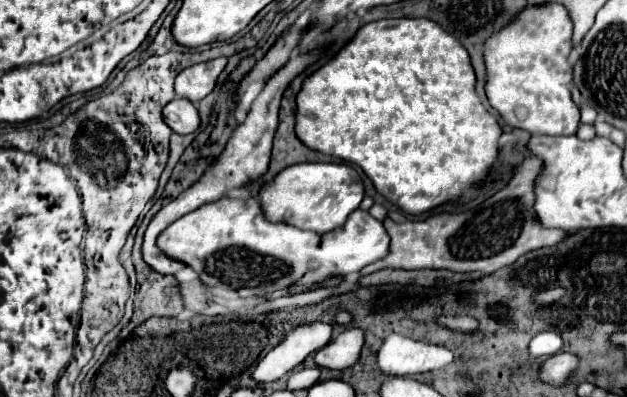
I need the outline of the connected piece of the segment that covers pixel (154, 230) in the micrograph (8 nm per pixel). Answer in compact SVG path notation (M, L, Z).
M318 47L318 51L310 51L310 53L298 53L294 51L294 55L290 55L290 61L280 67L264 85L262 93L256 97L256 101L252 103L250 111L248 111L248 117L246 121L234 131L234 135L230 137L230 141L226 143L224 151L220 153L220 157L208 167L208 171L192 185L188 187L184 193L180 193L174 201L170 201L168 205L164 205L158 215L150 221L146 233L144 233L144 261L156 269L158 273L164 273L164 275L174 275L176 271L184 269L186 265L182 265L182 261L174 261L172 257L166 257L158 245L156 245L156 237L158 233L162 233L162 229L166 229L168 225L172 225L178 217L198 209L200 205L204 203L212 203L212 201L218 201L222 197L228 195L228 191L232 189L240 189L256 179L260 179L266 171L268 171L268 163L270 163L270 149L272 149L272 137L274 137L274 131L276 131L276 125L278 125L278 109L280 109L280 99L282 99L282 93L284 89L302 73L306 71L308 67L316 65L320 61L320 57L326 53L328 47Z

